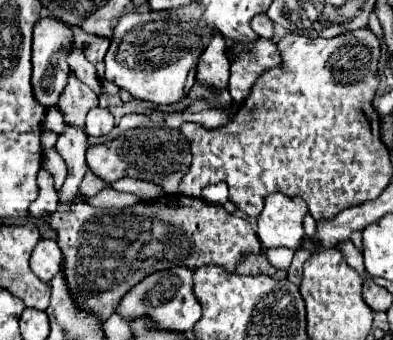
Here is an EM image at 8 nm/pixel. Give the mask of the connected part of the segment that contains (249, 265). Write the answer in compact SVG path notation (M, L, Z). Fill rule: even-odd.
M260 252L260 254L256 254L256 256L244 258L244 260L240 262L240 266L236 268L236 274L238 274L238 276L268 274L268 276L272 276L274 280L284 280L284 278L286 278L286 272L284 272L284 270L280 272L280 270L274 270L274 268L270 266L270 262L266 260L264 252Z

